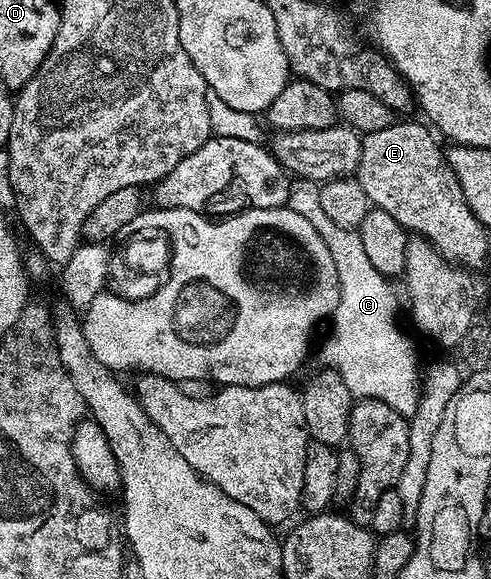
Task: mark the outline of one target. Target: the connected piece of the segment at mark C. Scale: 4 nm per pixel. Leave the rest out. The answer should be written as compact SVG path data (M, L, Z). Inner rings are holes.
M294 179L289 186L287 207L315 226L319 238L327 242L327 250L331 250L335 271L339 274L339 306L335 306L328 325L329 337L321 348L321 360L325 363L322 365L337 372L357 400L385 402L391 410L399 410L399 414L410 418L419 406L423 368L417 365L412 342L397 325L399 309L392 283L371 266L356 230L335 226L335 222L327 218L319 202L318 181Z

